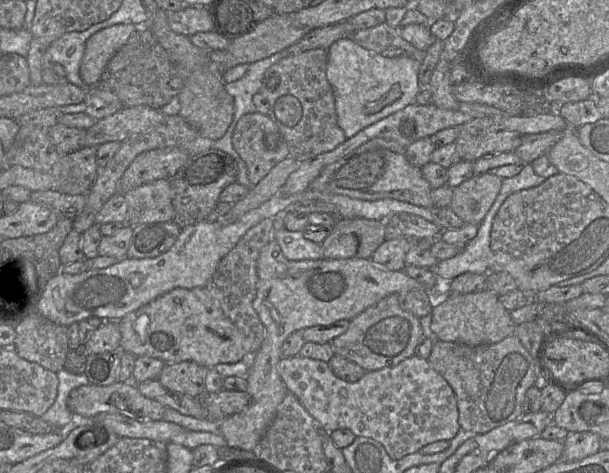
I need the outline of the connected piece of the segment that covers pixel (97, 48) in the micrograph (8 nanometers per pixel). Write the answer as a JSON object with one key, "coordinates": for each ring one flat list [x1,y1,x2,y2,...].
{"coordinates":[[116,24,93,34,86,42,80,64,80,77,90,87,95,87,115,53,136,30,134,24]]}

